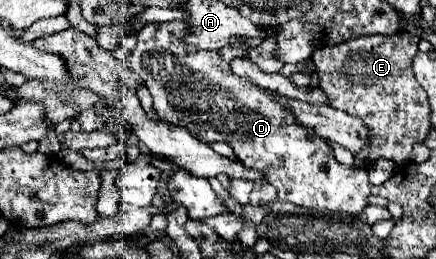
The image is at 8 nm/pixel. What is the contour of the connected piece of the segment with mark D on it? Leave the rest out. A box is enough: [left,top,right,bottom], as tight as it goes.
[128,21,370,215]

